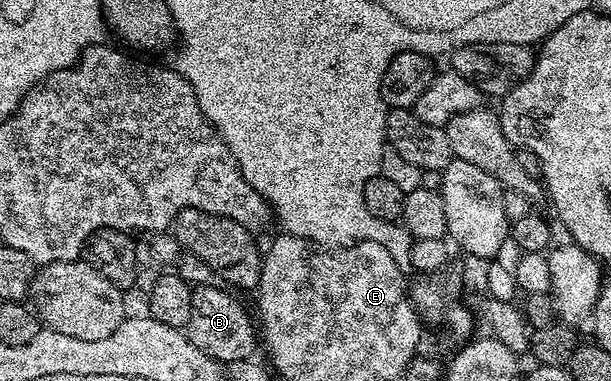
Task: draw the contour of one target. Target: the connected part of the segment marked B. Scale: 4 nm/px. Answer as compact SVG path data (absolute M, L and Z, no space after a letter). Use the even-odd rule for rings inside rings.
M219 285L201 286L193 289L192 303L190 304L190 320L186 333L190 341L195 344L207 358L212 358L221 364L239 364L253 357L258 344L258 330L254 325L254 318L248 315L248 310L235 298L235 293ZM232 293L232 294L227 294ZM252 322L253 326L252 327Z

